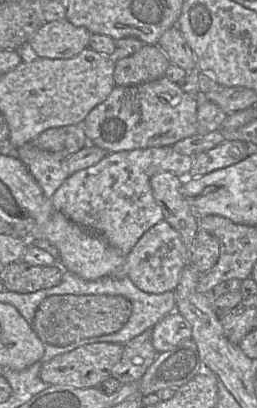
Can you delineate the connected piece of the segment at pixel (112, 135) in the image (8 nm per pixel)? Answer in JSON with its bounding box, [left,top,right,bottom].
[84,76,198,153]

